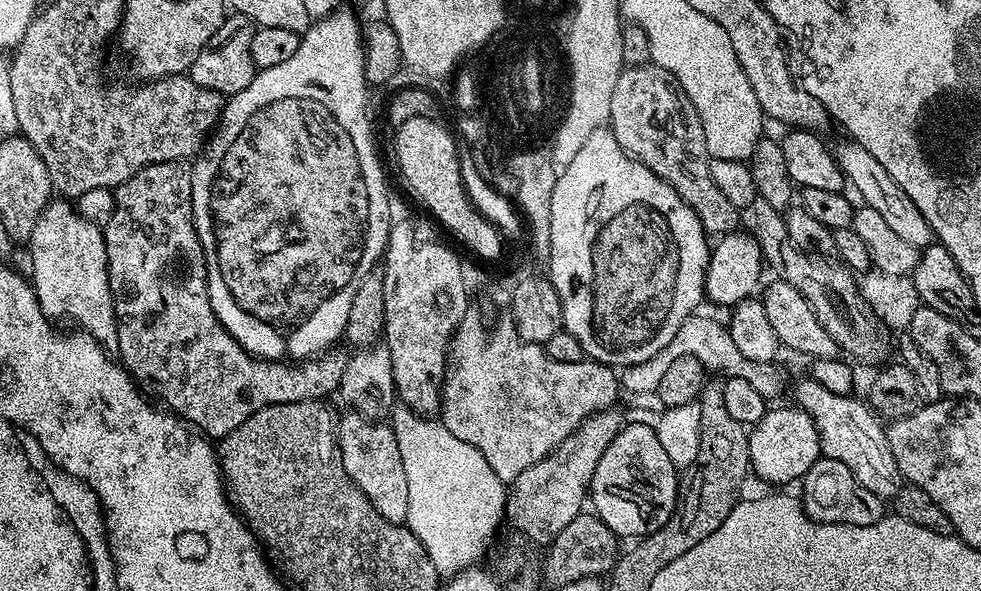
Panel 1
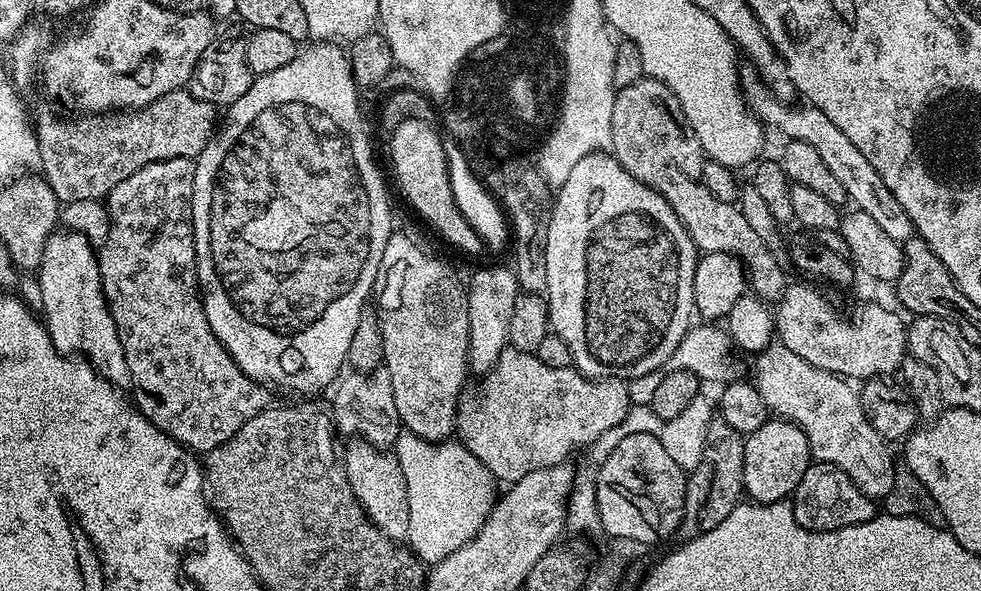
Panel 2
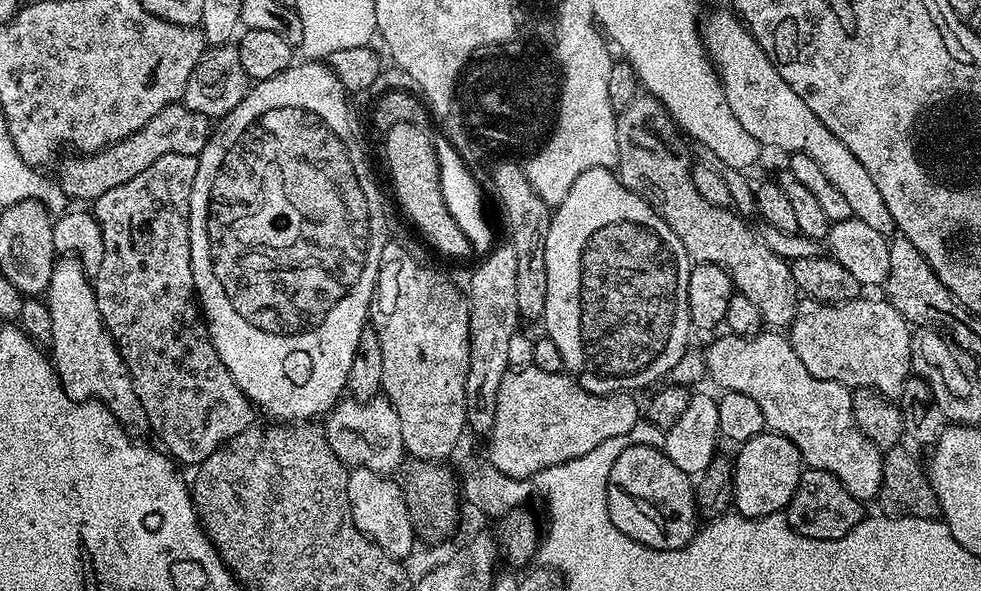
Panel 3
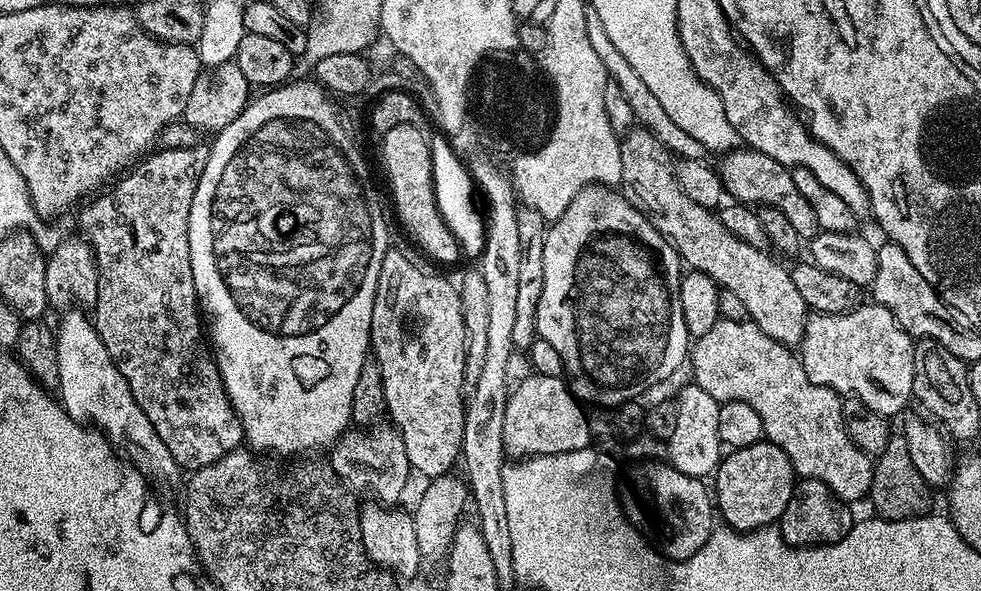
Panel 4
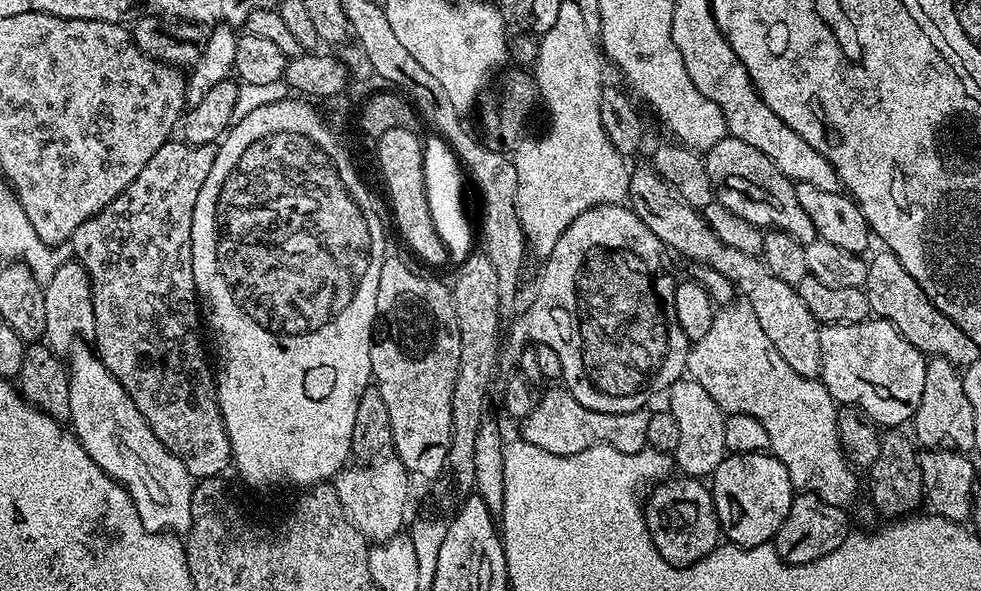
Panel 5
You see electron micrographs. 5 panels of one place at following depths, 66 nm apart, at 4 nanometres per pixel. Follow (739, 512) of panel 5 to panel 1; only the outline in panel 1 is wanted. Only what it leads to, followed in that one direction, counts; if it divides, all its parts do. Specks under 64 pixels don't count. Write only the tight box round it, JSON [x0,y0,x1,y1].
[748,406,822,484]

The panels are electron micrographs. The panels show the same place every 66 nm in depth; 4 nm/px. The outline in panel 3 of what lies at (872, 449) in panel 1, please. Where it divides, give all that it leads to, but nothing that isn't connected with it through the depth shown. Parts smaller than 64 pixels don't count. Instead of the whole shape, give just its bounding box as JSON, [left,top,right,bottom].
[703,330,884,502]

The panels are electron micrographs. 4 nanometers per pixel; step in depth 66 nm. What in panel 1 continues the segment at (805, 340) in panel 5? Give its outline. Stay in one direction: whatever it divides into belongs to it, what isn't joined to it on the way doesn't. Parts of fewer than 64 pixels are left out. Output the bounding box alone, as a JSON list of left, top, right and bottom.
[608,62,742,234]

